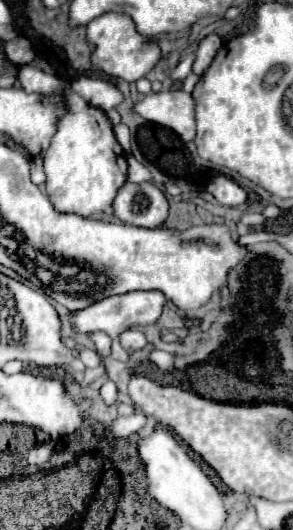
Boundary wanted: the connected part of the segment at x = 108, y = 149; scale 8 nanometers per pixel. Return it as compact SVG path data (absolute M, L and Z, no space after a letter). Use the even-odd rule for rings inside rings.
M72 88L66 90L68 114L60 120L48 150L44 152L46 192L56 212L78 214L82 218L102 214L112 206L118 190L126 182L126 158L116 142L106 114L84 102Z

